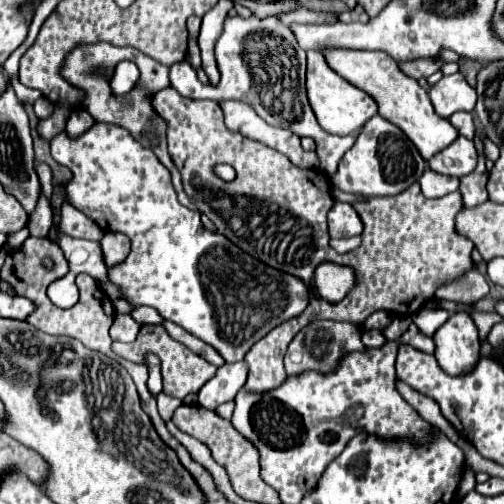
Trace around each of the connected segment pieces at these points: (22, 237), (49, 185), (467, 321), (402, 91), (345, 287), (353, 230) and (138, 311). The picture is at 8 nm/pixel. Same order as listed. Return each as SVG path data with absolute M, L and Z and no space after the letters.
M24 227L24 229L20 229L20 231L16 231L16 233L10 233L8 235L8 239L6 239L6 247L8 249L18 249L26 239L28 239L28 229Z
M38 163L35 166L36 173L39 177L41 190L45 197L50 201L53 193L52 171L46 163Z
M468 311L452 315L434 335L436 361L448 375L468 375L480 361L478 329Z
M326 47L322 55L328 67L332 67L332 71L336 71L340 77L350 81L354 87L366 91L378 103L378 113L390 123L394 123L396 127L400 127L406 133L406 137L418 147L420 155L426 161L430 161L436 153L440 153L444 147L448 147L458 137L458 131L450 125L450 121L440 119L434 113L428 91L420 87L418 81L404 75L398 63L388 53Z
M322 263L314 273L314 289L331 303L343 300L354 287L354 271L336 263Z
M336 203L328 213L328 233L332 239L346 239L362 233L362 221L348 203Z
M132 305L130 317L132 317L138 325L148 325L148 323L158 325L158 323L164 321L164 319L156 313L156 309L150 309L150 307L136 307L136 305Z

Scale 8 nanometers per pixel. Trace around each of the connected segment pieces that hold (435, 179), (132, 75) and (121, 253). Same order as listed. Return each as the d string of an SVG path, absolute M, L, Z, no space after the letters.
M426 169L424 175L420 177L420 185L422 185L422 193L428 199L438 199L438 197L444 197L452 191L458 191L460 179L446 177L446 175L440 175L440 173L434 173L434 171Z
M122 61L116 65L116 75L110 83L112 87L112 93L116 95L126 95L134 85L136 85L136 79L138 79L138 67L132 63L132 61Z
M104 233L104 237L100 239L100 247L106 267L114 267L128 257L130 239L122 233Z

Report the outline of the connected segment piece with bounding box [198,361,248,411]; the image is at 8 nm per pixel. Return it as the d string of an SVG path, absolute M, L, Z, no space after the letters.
M238 361L232 365L222 365L216 375L206 381L206 385L198 393L198 405L206 409L216 409L218 405L232 401L236 393L244 387L248 375L246 361Z

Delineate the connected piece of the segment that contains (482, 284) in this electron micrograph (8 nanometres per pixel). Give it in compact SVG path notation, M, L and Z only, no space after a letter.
M478 269L468 271L468 275L464 275L464 279L460 279L460 283L452 281L442 285L435 293L435 297L438 299L462 303L464 307L472 307L486 295L488 295L488 283L484 281L484 277L480 275Z

